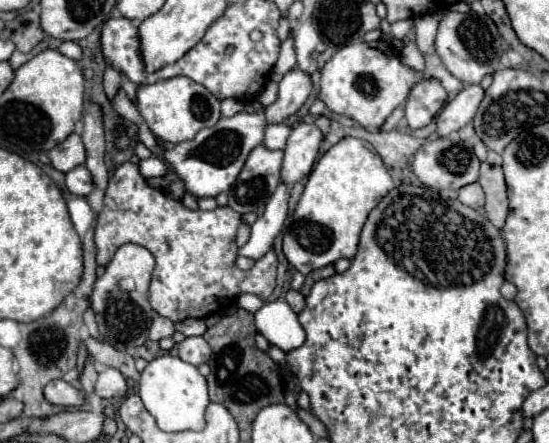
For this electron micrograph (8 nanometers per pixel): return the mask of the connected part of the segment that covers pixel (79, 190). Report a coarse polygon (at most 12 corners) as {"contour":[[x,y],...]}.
{"contour":[[82,164],[66,172],[66,186],[76,196],[94,190],[90,170]]}

